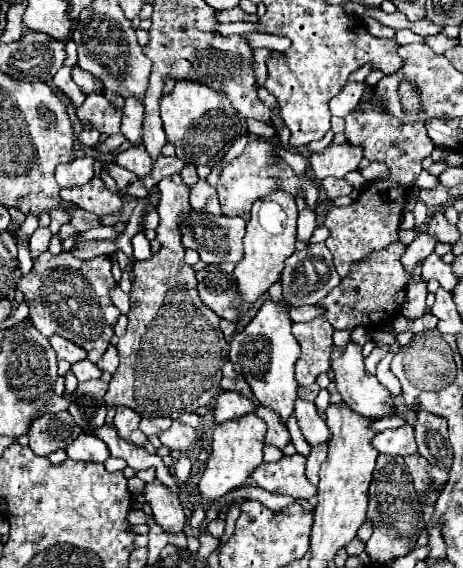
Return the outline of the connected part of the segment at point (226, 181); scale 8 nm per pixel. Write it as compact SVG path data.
M250 139L246 149L242 151L242 155L222 167L222 175L220 175L220 181L216 185L218 199L220 199L220 205L222 205L222 213L230 215L230 217L238 215L238 217L248 221L252 203L260 197L268 195L272 191L272 187L282 187L282 189L290 191L292 195L296 195L298 191L304 191L306 203L310 205L310 209L316 207L316 201L318 201L316 183L308 175L302 175L302 177L294 175L294 171L276 155L274 143L268 143L268 141L262 141L262 139Z

